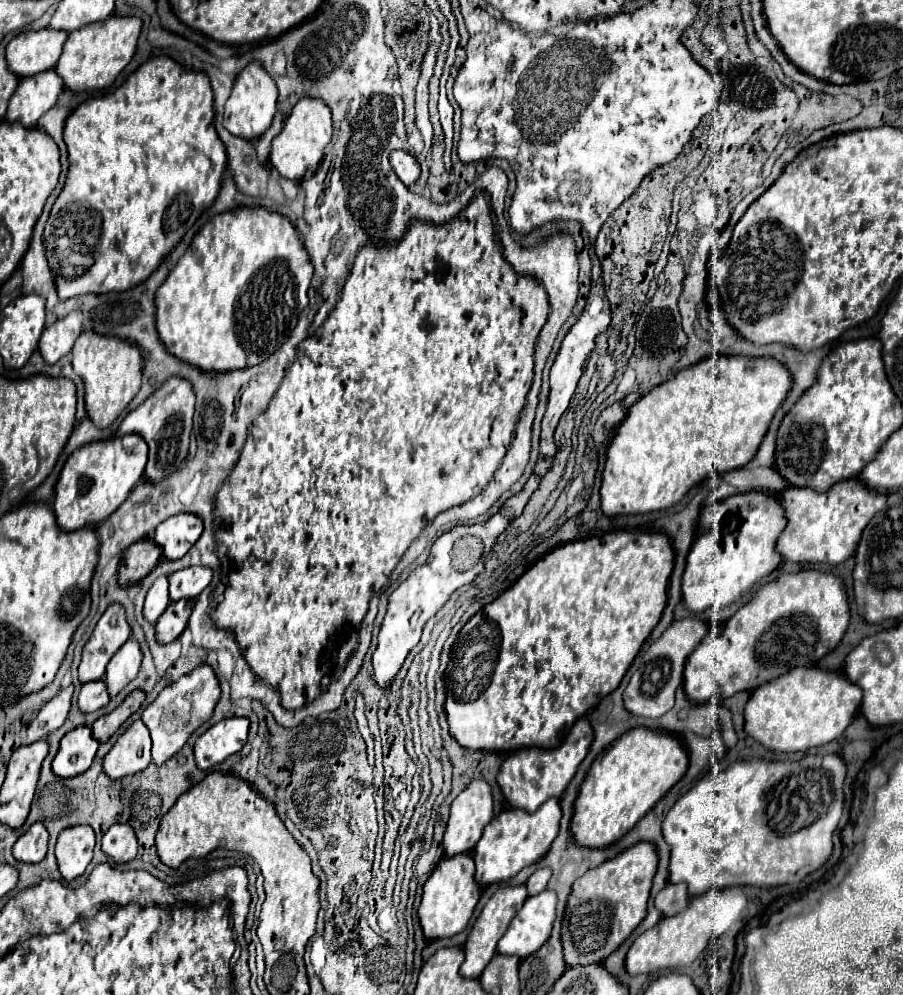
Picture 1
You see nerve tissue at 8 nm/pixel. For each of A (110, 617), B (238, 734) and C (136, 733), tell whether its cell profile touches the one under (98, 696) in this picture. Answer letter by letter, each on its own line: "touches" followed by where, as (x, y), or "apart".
A: touches (92, 680)
B: apart
C: apart

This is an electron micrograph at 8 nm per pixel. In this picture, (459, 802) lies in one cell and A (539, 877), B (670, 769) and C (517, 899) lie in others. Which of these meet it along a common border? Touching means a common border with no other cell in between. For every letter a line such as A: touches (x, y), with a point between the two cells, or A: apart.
A: apart
B: apart
C: apart

